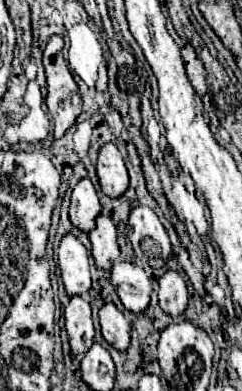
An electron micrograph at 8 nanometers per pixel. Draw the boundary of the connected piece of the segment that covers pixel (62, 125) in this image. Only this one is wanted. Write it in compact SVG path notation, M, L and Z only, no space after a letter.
M53 35L43 51L43 67L47 79L47 109L53 115L53 137L59 139L75 123L81 113L79 87L63 57L63 37Z

